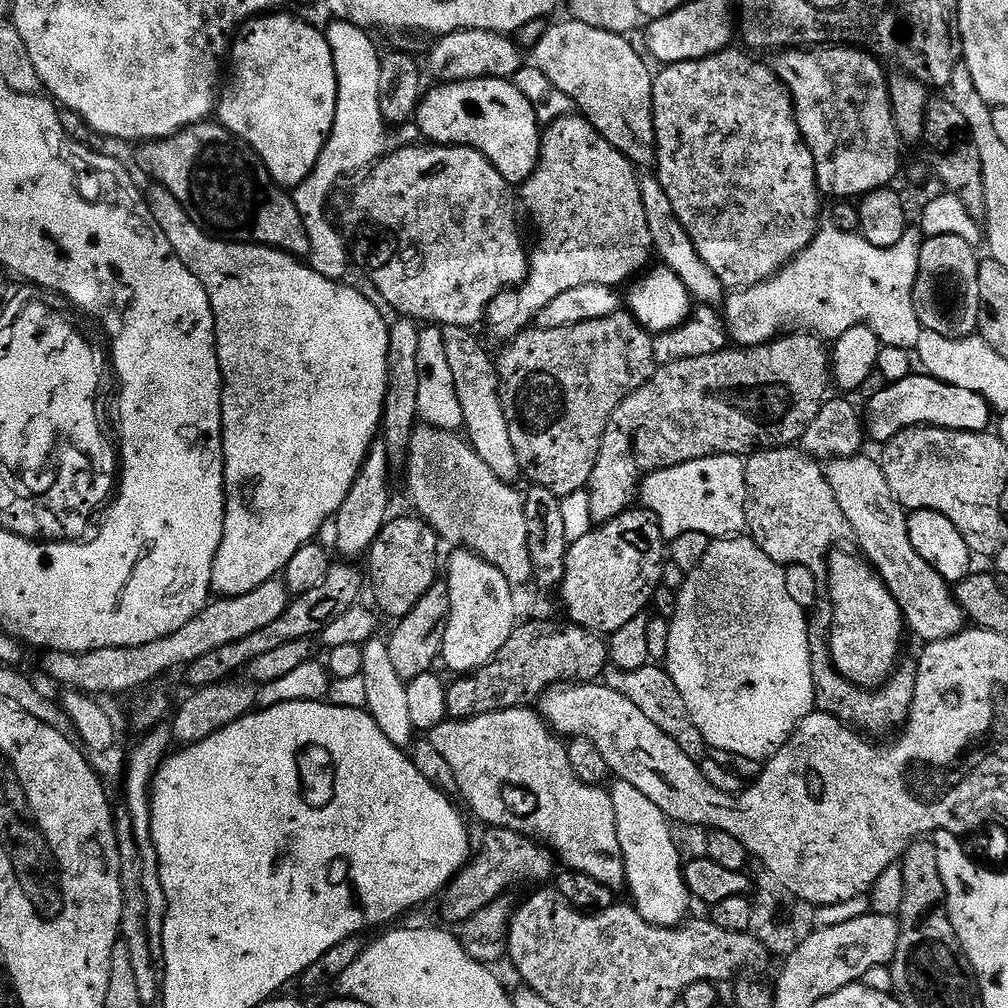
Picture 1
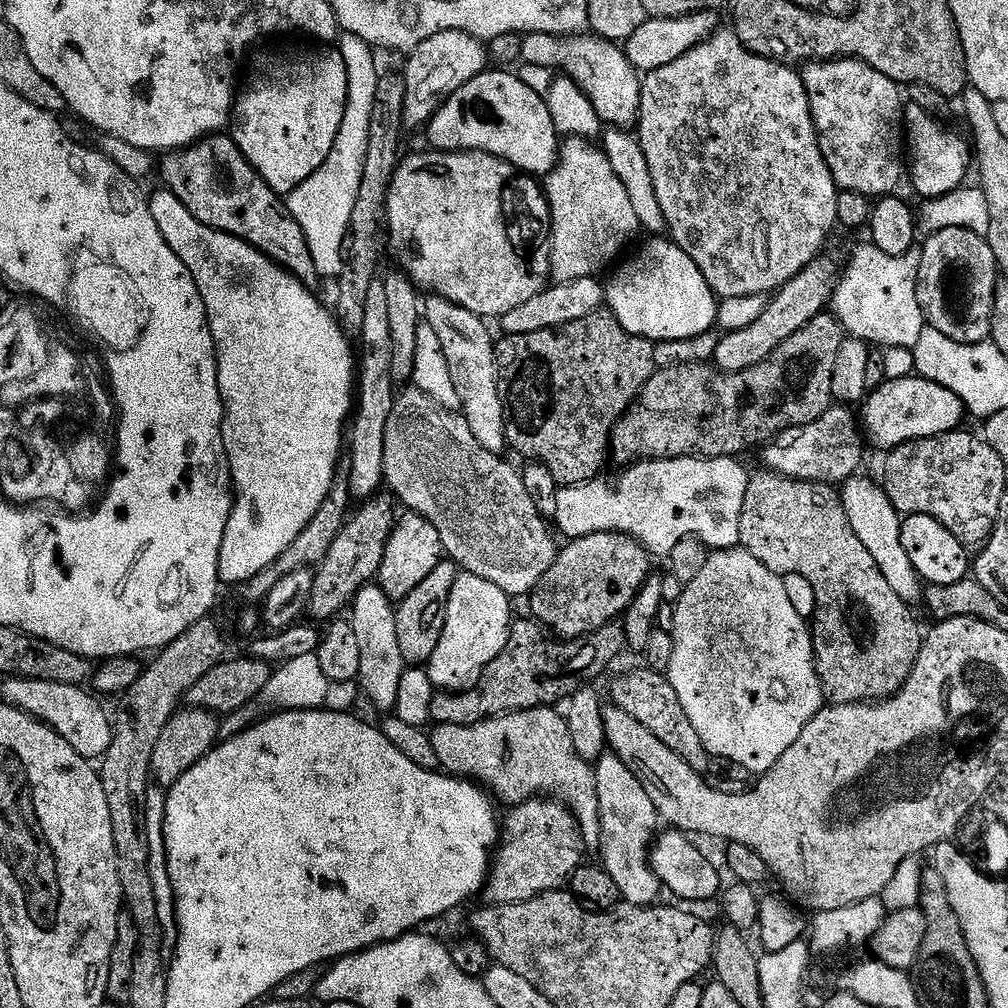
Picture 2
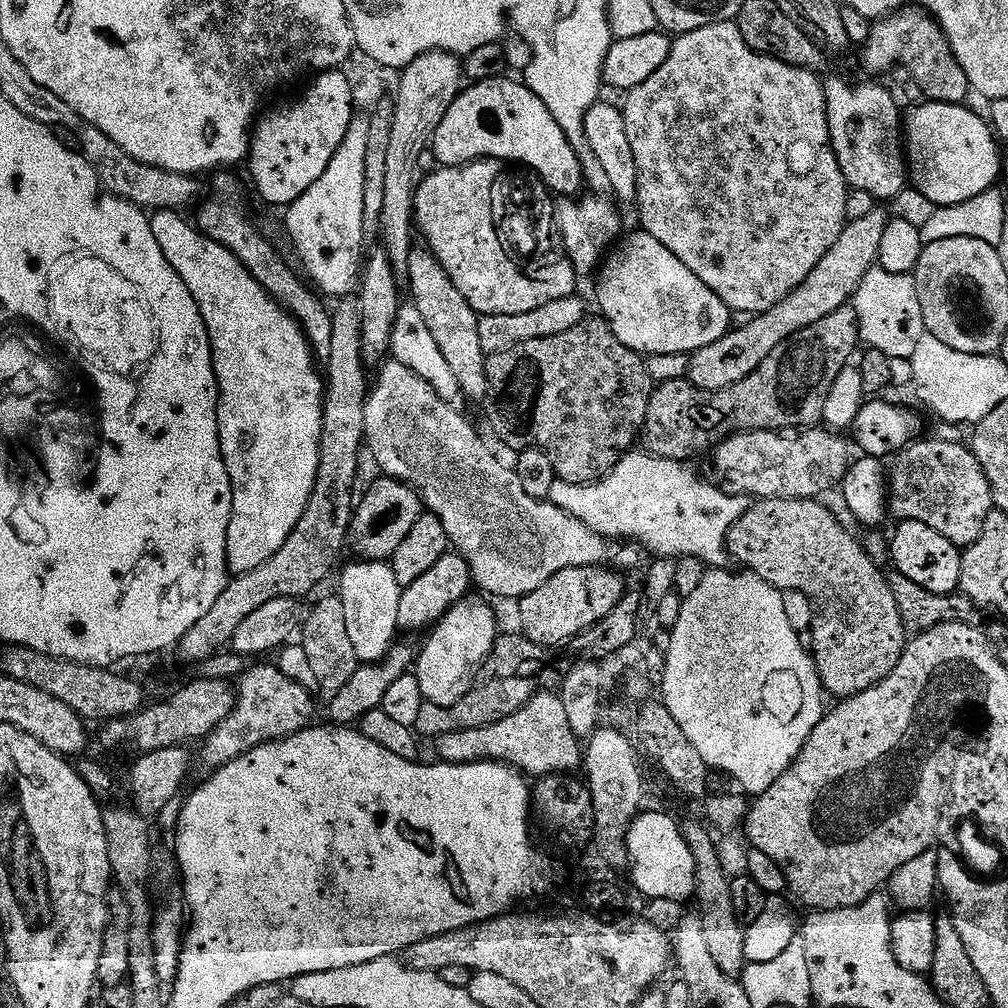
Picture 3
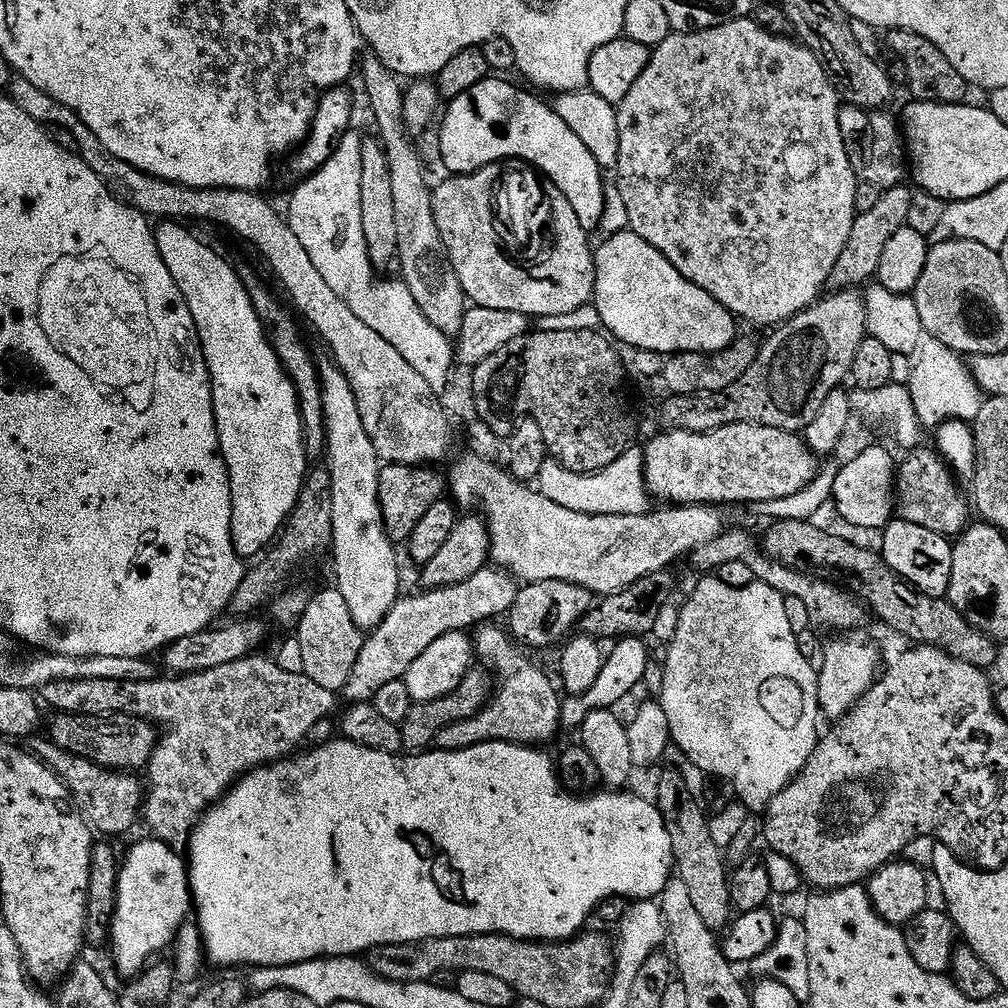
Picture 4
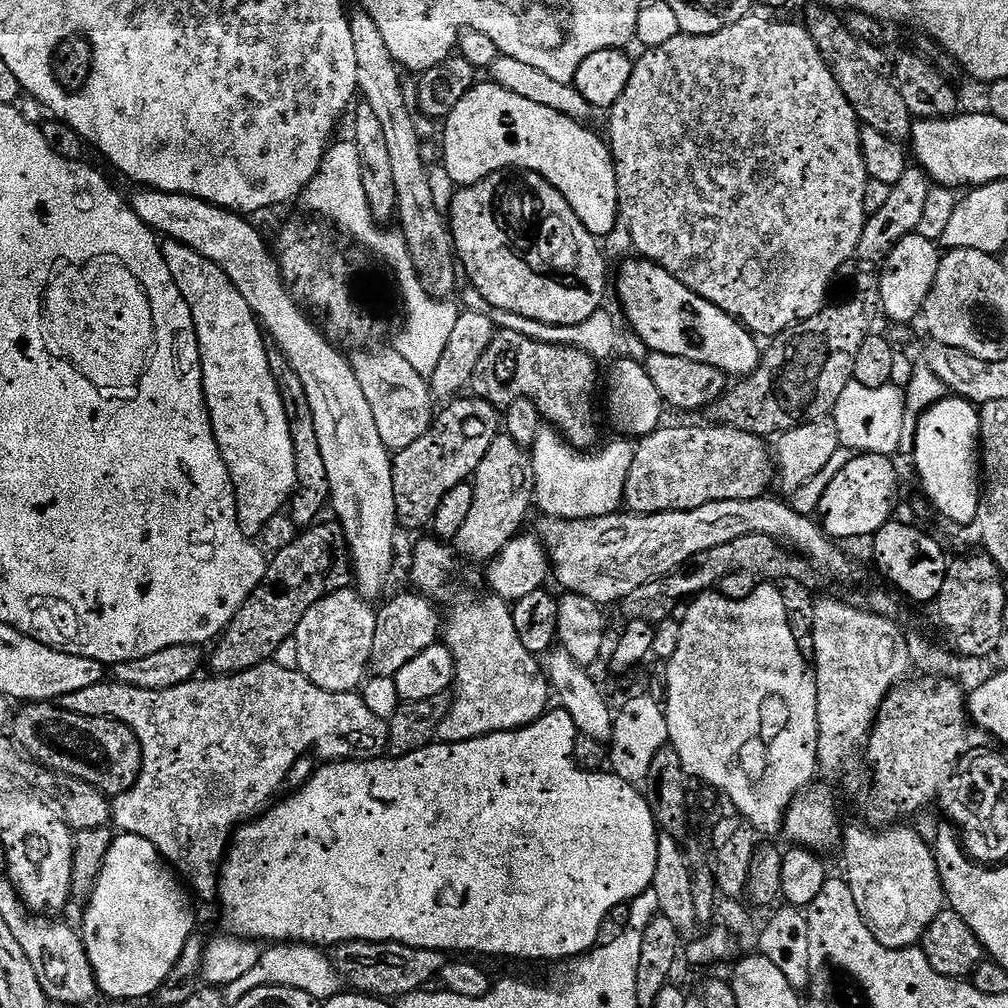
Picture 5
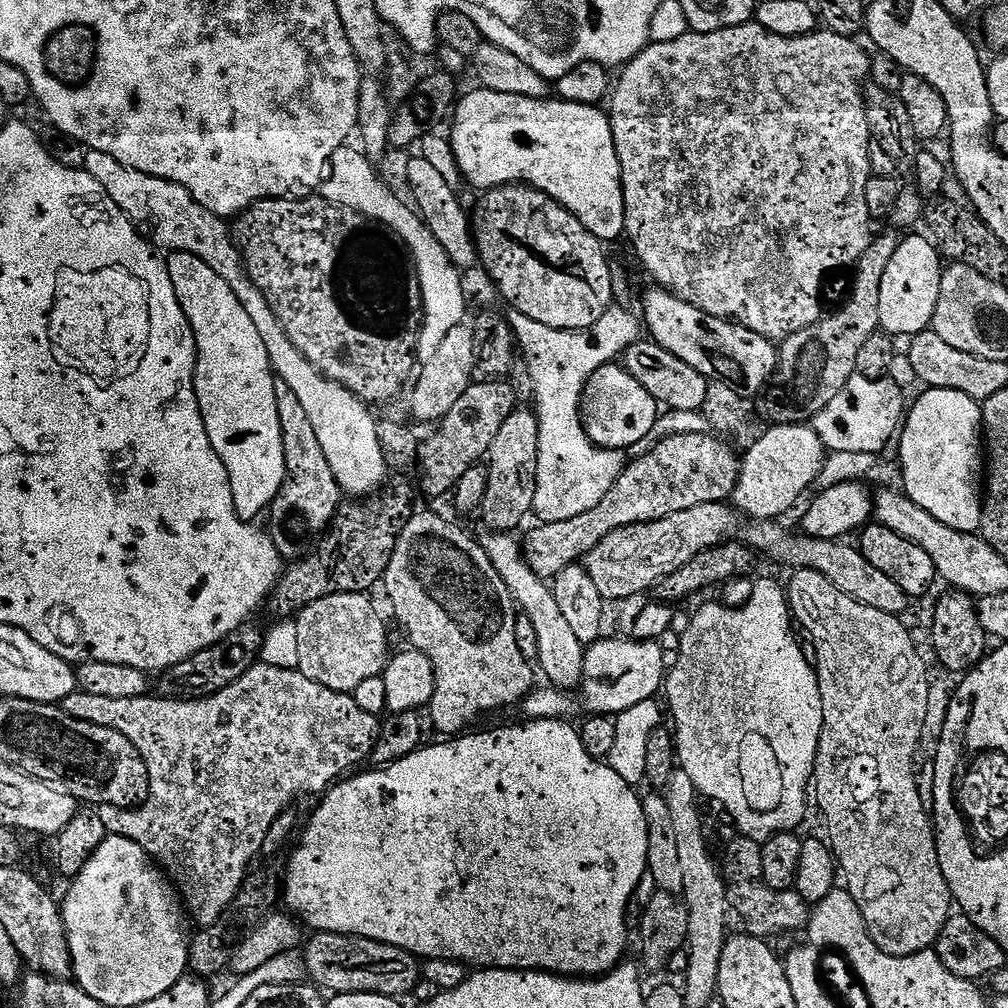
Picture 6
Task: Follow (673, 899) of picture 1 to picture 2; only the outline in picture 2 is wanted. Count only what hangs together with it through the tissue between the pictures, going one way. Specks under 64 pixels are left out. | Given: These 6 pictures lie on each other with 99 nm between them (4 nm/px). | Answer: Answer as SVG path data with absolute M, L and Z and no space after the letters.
M605 754L595 761L596 781L598 782L598 806L600 807L600 842L598 851L604 855L602 866L614 878L615 884L620 891L620 899L624 904L639 904L652 906L662 893L660 879L654 874L650 853L652 845L658 835L658 827L661 823L660 815L656 812L654 802L650 802L650 794L646 794L644 783L630 770L622 758Z

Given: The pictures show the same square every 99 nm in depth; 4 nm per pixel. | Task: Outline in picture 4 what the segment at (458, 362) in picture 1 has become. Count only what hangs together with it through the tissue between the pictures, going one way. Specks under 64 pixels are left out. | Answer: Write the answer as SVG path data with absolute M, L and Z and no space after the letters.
M374 54L363 57L358 68L358 76L364 79L364 92L368 95L368 104L376 115L378 139L384 145L386 158L390 162L390 182L394 194L394 214L398 230L398 265L399 275L405 286L414 294L414 302L450 338L460 335L466 297L462 290L462 282L458 282L458 274L450 262L450 254L446 250L446 242L442 242L442 234L438 230L438 222L432 205L433 185L428 185L424 177L424 164L420 161L420 152L412 145L410 135L404 121L405 89L396 73L389 70Z

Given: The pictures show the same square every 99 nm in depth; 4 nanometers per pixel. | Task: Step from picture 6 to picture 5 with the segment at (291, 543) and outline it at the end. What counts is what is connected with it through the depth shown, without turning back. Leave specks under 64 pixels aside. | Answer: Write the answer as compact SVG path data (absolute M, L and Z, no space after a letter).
M275 346L269 347L268 361L270 374L274 374L274 382L278 386L278 394L282 398L282 406L286 410L286 422L290 422L290 438L294 442L294 466L296 467L296 489L290 497L292 520L299 526L311 526L321 519L320 511L330 504L328 491L330 482L326 478L326 462L322 462L322 446L318 446L318 429L314 427L314 413L310 410L310 401L306 399L306 386L294 374L294 366Z

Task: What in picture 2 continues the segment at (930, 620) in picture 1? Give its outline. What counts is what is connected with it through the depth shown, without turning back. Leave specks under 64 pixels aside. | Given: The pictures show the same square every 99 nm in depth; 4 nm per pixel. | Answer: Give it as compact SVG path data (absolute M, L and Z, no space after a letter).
M857 474L842 484L842 499L846 518L850 518L850 526L854 526L854 534L858 534L858 542L870 550L870 558L882 570L882 578L890 582L890 590L902 598L910 606L916 606L923 601L925 581L914 570L906 550L902 550L902 530L900 529L901 513L890 502L884 493L883 487L872 480L867 480L863 474Z

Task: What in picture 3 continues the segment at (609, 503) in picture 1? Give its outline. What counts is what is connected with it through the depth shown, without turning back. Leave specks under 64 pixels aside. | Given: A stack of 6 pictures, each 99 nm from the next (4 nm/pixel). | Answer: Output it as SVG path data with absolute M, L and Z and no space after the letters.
M852 306L834 310L834 314L826 314L822 322L814 322L814 326L806 326L806 330L795 332L786 342L782 342L774 350L770 350L770 358L754 370L742 382L717 392L707 392L695 388L686 378L671 380L659 385L650 398L650 406L646 414L646 422L642 433L642 444L653 456L661 456L664 460L691 461L691 456L699 452L715 449L725 439L738 432L748 431L782 431L789 428L809 429L821 423L826 406L826 398L830 394L830 386L834 386L834 378L849 367L852 351L861 343L859 322Z

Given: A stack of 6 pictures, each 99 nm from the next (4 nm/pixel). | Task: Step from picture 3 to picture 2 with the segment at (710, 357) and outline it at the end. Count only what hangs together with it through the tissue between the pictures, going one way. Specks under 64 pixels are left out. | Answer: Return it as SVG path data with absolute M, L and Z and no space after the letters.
M821 254L811 260L790 283L784 285L779 292L771 297L765 305L762 316L746 329L721 335L717 342L714 364L722 372L741 372L758 366L786 338L798 334L814 318L818 318L831 305L832 296L836 293L836 285L841 280L842 268L832 264L828 254Z

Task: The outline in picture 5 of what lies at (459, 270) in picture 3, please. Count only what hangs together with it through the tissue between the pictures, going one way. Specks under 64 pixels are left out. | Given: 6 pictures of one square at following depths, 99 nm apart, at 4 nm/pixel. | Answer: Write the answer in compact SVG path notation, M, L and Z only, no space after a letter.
M490 177L477 184L465 184L455 193L452 206L446 212L452 229L452 246L463 275L464 272L468 275L467 283L476 288L490 306L522 318L558 327L586 322L602 308L604 295L610 292L610 264L602 251L601 241L589 239L585 244L576 244L576 252L572 252L572 260L584 264L584 272L580 272L584 284L576 284L576 280L568 280L568 276L532 276L532 272L504 248L504 236L500 236L500 228L492 224L492 192L496 192L496 180Z

